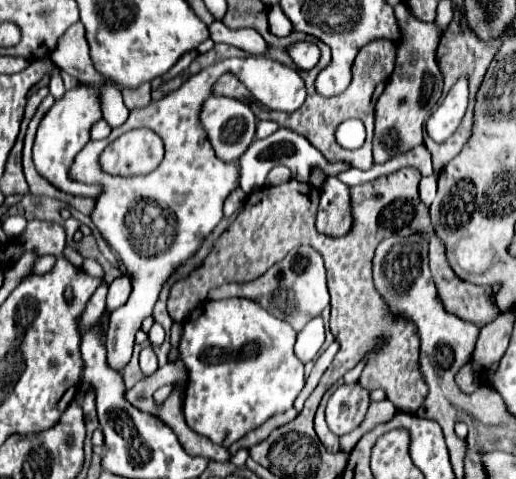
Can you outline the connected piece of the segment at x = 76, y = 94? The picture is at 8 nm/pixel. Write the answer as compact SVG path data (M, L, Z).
M77 85L75 89L67 91L59 101L55 101L55 105L45 113L45 117L41 119L41 125L37 129L37 137L35 137L35 145L33 145L33 161L37 171L55 187L59 187L65 193L71 195L91 195L97 197L103 189L101 185L83 185L77 183L75 179L69 177L71 165L75 155L83 149L83 145L89 143L89 133L91 127L101 119L101 93L99 89L91 89L91 85Z

